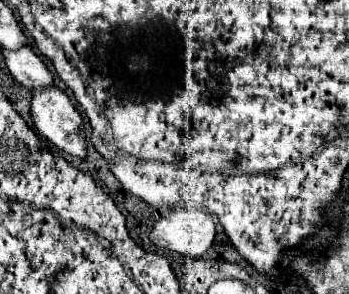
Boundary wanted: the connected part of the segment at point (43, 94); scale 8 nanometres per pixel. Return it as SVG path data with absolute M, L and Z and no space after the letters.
M46 86L46 88L34 88L32 90L32 100L30 100L30 116L34 122L34 128L46 136L52 144L56 144L60 150L74 154L78 158L86 156L86 140L84 140L84 130L82 130L82 118L72 106L70 98L60 90L58 86Z

